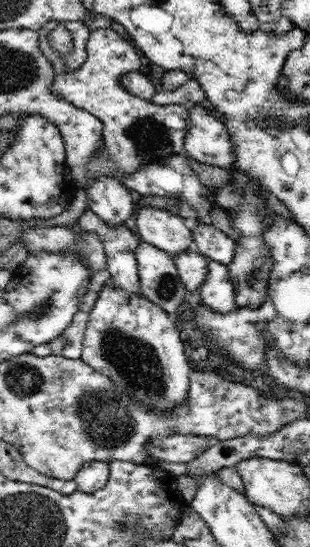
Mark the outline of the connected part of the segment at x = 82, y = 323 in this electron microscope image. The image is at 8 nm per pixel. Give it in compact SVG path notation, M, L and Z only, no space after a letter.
M79 309L61 336L56 337L47 345L37 345L30 352L37 357L55 355L79 359L82 355L82 343L89 318L90 311Z

